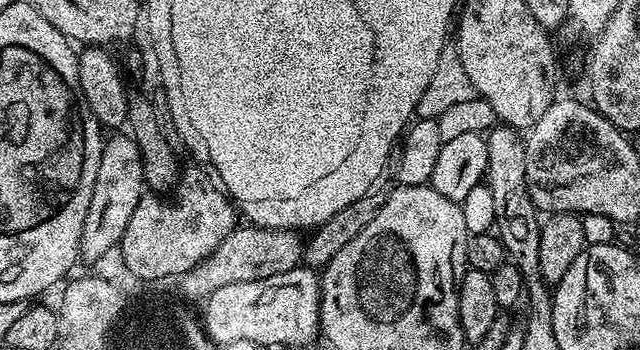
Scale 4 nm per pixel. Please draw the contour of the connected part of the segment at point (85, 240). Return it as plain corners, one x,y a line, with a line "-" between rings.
115,134
108,137
103,145
101,162
98,163
97,179
94,183
93,197
90,198
89,211
81,230
79,246
80,259
95,262
110,249
116,249
122,240
125,227
137,208
137,202
145,194
144,168
141,162
140,148
127,134

